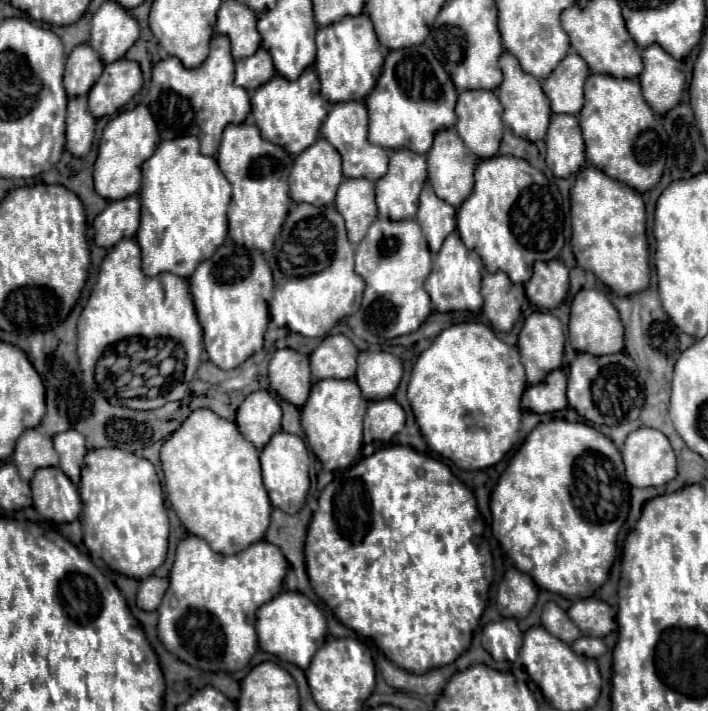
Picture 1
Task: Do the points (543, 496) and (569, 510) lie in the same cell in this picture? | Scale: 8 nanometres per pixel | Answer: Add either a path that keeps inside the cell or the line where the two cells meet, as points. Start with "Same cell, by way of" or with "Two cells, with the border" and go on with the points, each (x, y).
Same cell, by way of (552, 485), (567, 500)

